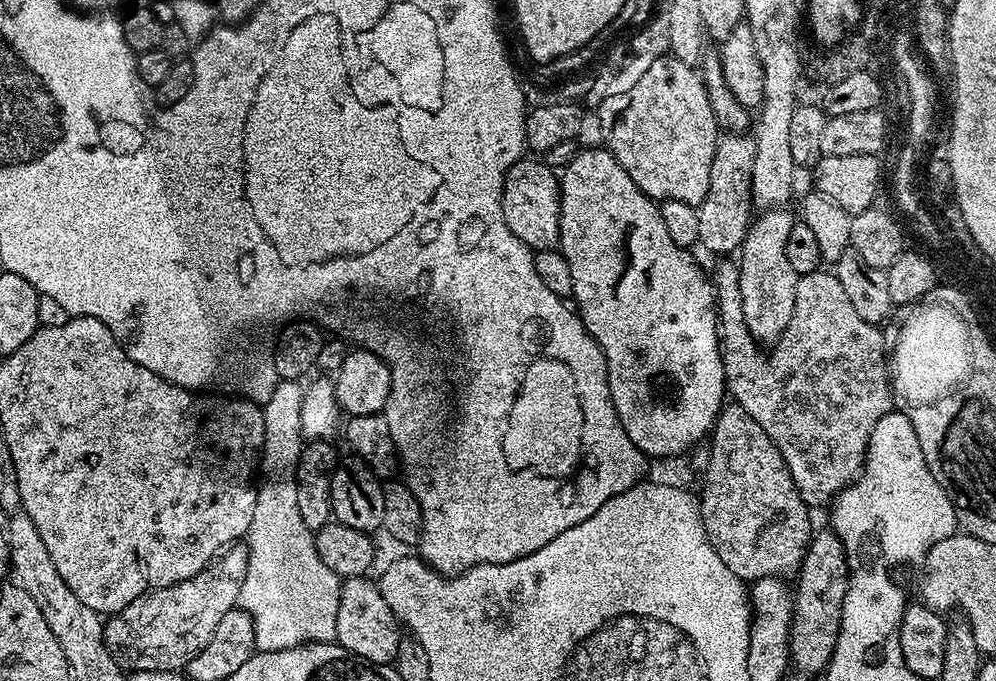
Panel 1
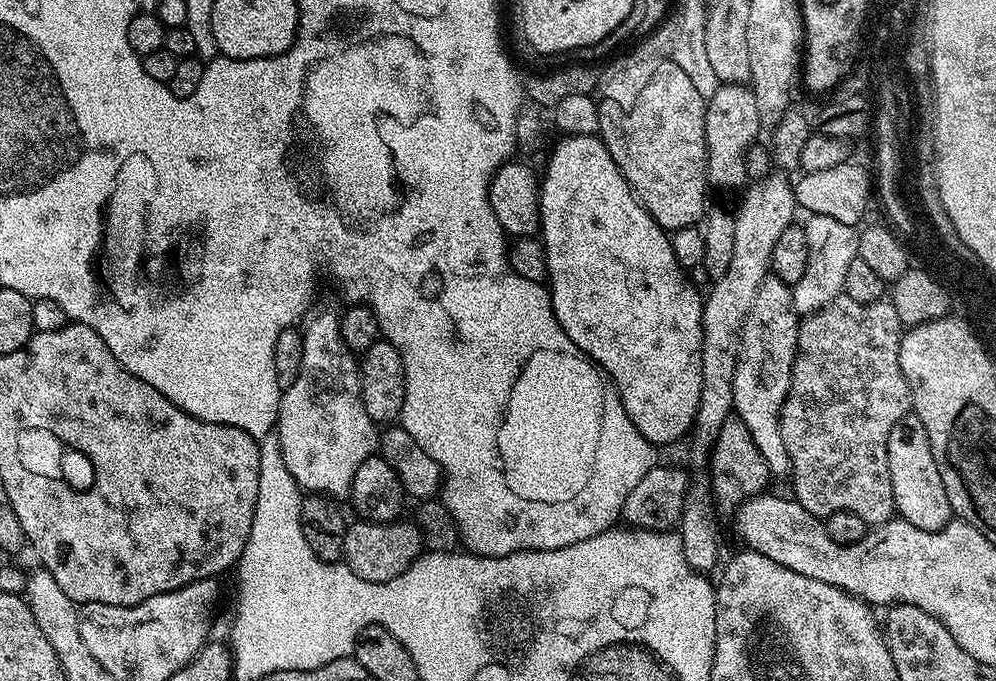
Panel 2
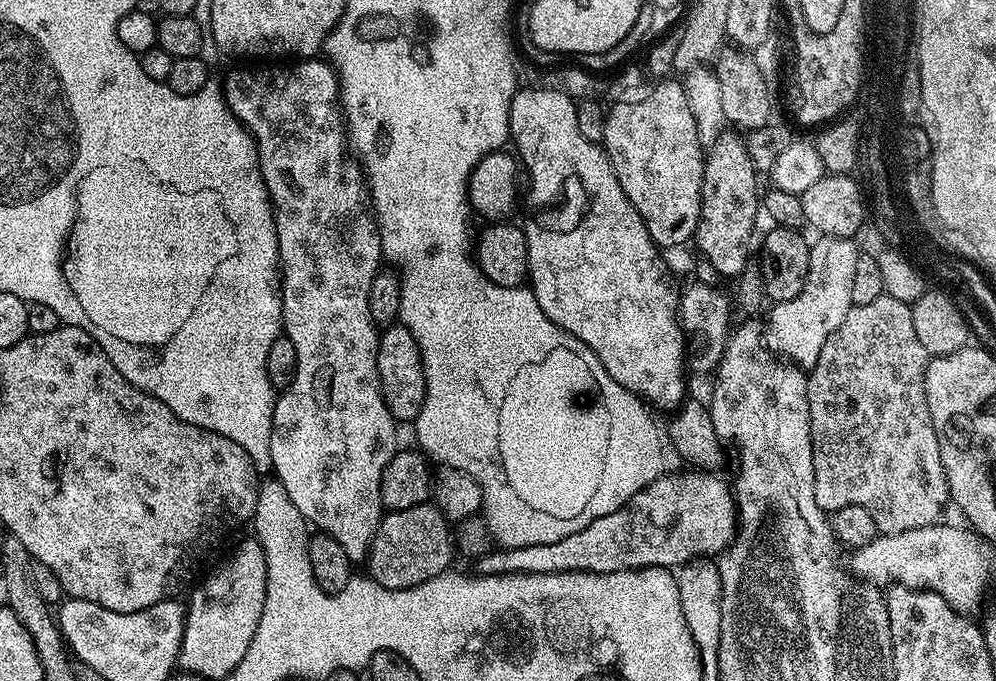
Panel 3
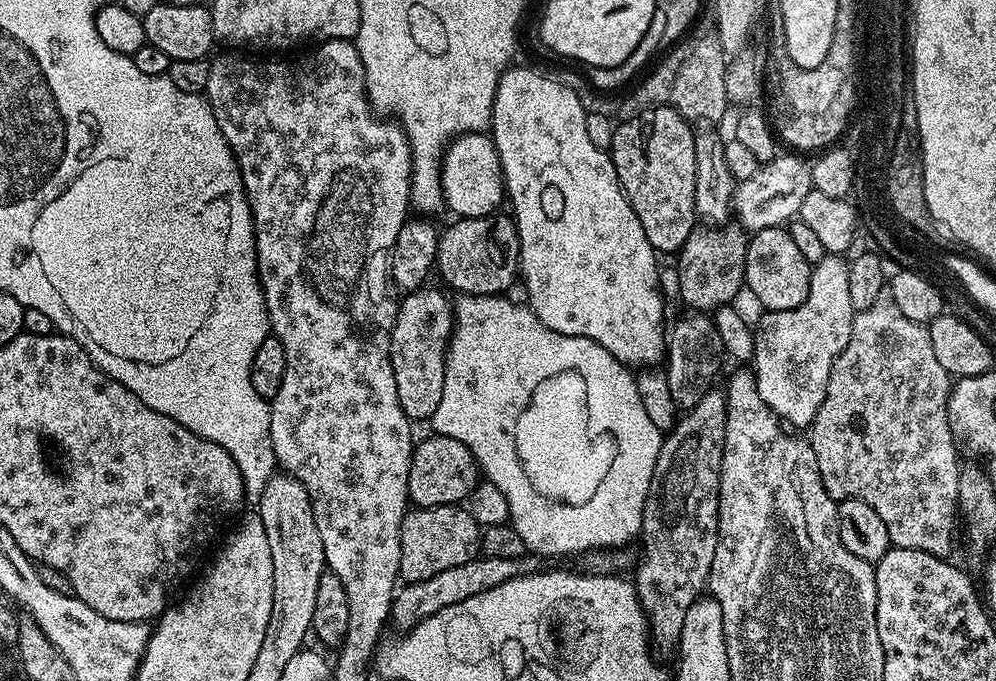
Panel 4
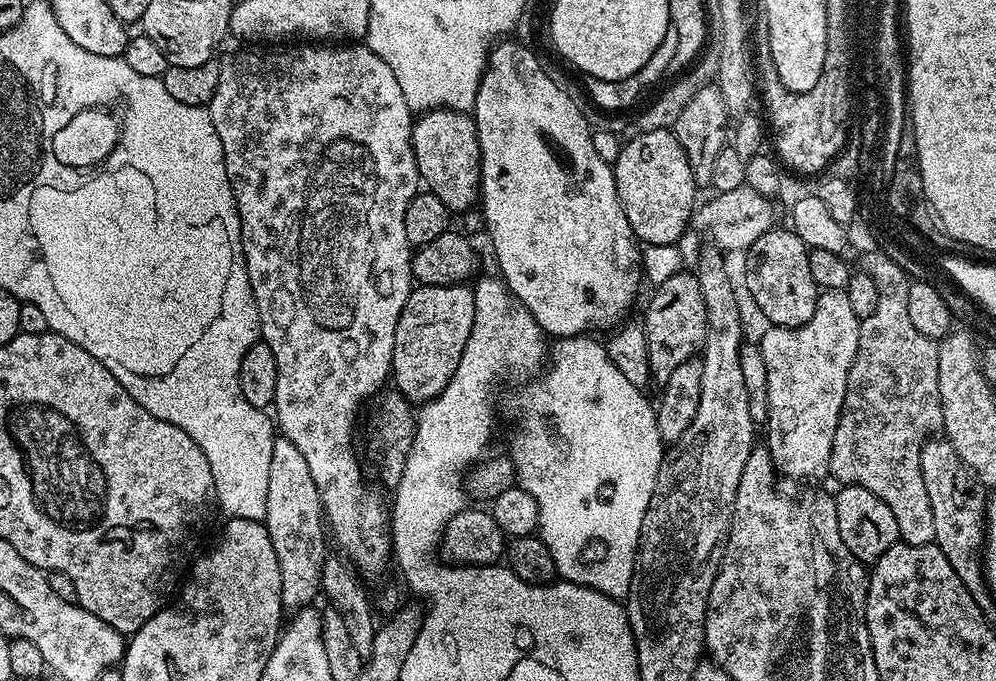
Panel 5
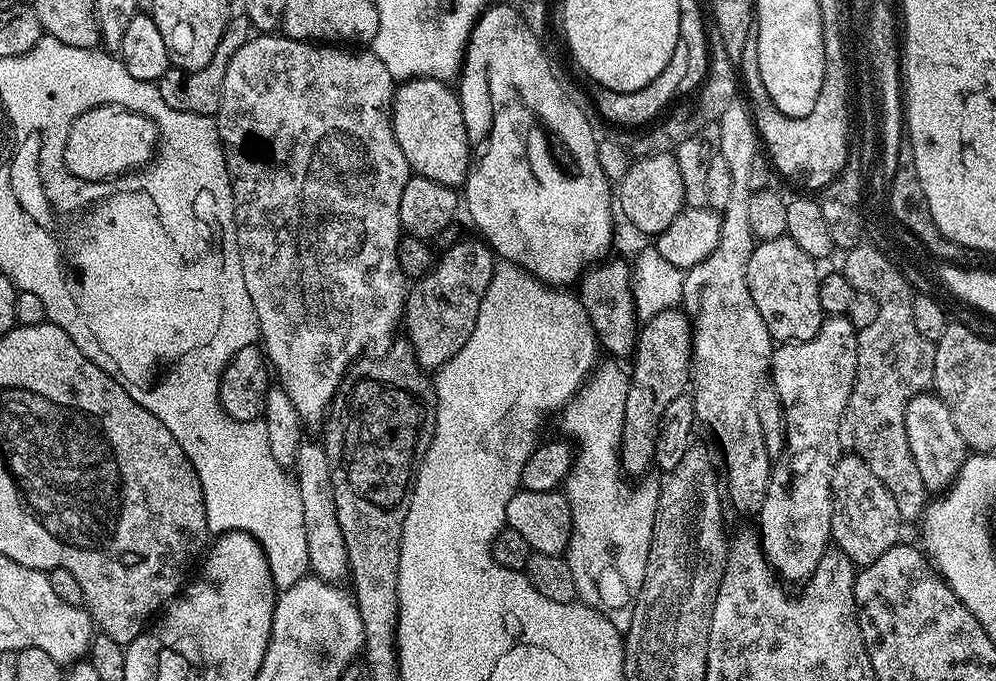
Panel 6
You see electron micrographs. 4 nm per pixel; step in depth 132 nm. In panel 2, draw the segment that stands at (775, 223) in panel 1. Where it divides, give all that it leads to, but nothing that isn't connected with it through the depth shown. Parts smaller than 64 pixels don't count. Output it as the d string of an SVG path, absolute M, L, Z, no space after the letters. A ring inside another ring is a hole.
M769 274L758 286L750 314L742 330L742 350L738 354L738 370L734 370L734 412L750 430L754 446L768 463L773 477L780 476L792 467L782 442L780 411L792 389L792 367L796 357L796 343L800 325L798 313L792 304L792 289L777 276Z

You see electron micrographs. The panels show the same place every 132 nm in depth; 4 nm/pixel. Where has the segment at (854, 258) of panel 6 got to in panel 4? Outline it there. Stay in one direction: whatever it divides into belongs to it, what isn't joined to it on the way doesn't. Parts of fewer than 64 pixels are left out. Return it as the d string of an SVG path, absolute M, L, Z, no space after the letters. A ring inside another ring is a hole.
M885 294L870 306L870 310L862 310L852 317L850 342L846 342L846 350L838 354L834 366L830 370L830 382L826 382L826 398L822 398L822 406L818 410L815 420L810 425L810 443L814 450L814 458L818 458L818 470L826 490L833 500L861 500L866 506L878 513L878 518L886 522L886 534L890 534L890 542L894 548L906 550L922 550L926 554L934 554L945 558L951 557L952 552L952 519L958 516L958 478L962 467L962 460L956 457L957 443L948 422L948 394L950 391L950 377L946 370L942 370L938 357L934 354L934 346L930 342L930 334L925 325L914 322L898 310L898 302Z

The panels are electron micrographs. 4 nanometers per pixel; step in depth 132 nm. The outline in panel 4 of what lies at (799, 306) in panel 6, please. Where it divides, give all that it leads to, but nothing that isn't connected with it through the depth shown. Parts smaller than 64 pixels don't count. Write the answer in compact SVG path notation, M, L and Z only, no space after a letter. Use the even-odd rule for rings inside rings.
M769 226L751 233L746 250L744 283L758 298L761 309L781 312L802 306L810 290L812 270L813 265L802 258L802 253L798 251L794 238L790 238L787 227Z

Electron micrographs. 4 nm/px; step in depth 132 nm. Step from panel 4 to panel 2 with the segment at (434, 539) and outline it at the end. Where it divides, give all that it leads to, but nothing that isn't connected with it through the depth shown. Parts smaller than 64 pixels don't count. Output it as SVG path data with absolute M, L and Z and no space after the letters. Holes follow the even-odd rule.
M369 520L348 524L344 535L343 563L358 578L366 582L390 582L390 578L398 578L425 551L424 537L415 523L393 522L391 524L375 524Z

